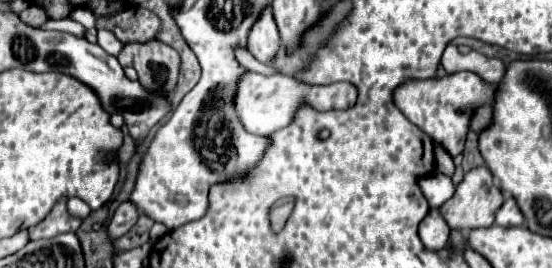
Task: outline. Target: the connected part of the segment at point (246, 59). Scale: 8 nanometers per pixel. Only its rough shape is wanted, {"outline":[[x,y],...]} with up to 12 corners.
{"outline":[[237,50],[237,60],[251,72],[273,74],[271,68],[257,62],[253,54]]}

